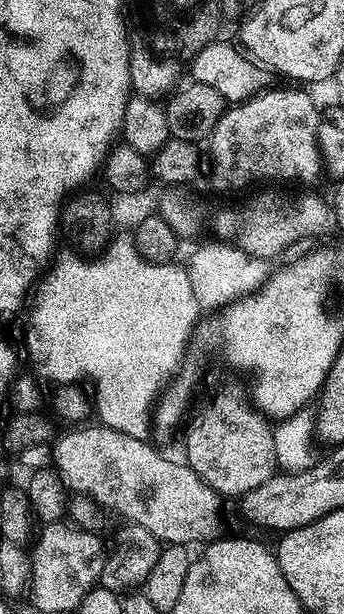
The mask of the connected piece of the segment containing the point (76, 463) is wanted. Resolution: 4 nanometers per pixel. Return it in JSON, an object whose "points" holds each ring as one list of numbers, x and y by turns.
{"points":[[82,424,77,428,67,429,70,431,63,438,61,435,52,446,52,465,74,494,92,496,107,511,115,510,116,513,123,514,127,523,148,528,148,532,152,532,152,536,156,536,163,544,209,544,219,537,223,499,191,466,182,460,173,462,170,458,162,458,161,452,156,447,149,446,146,438,128,436,111,426,90,425]]}

